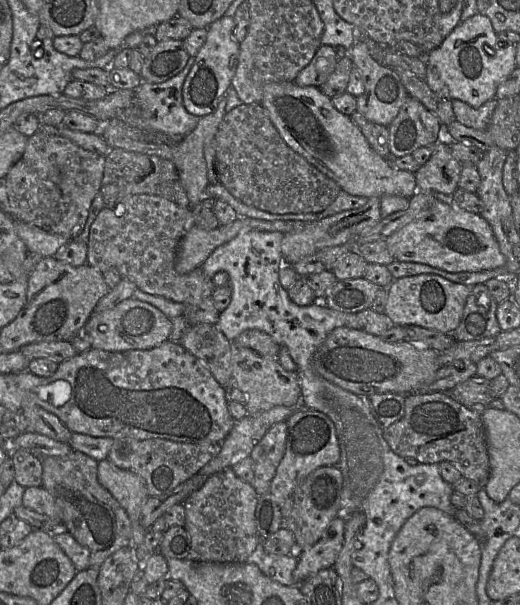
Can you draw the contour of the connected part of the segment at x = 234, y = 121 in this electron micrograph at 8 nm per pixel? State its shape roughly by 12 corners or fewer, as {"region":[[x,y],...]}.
{"region":[[261,104],[228,111],[219,182],[274,214],[342,191],[292,150]]}

